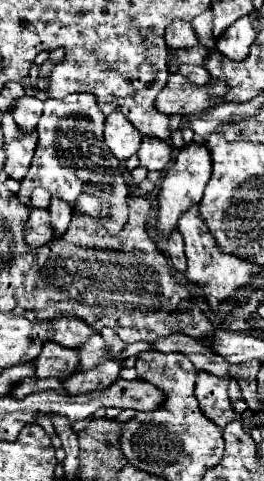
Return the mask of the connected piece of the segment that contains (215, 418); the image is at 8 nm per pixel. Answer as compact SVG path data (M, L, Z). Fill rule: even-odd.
M207 371L197 373L195 397L199 401L199 407L221 429L223 429L223 425L239 419L239 415L231 407L227 389L229 389L229 377L221 379Z

